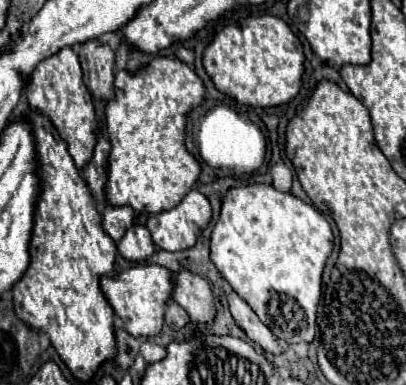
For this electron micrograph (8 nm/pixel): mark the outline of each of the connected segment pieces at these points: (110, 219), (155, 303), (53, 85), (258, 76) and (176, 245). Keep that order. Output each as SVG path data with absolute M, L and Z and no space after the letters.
M107 206L103 210L101 226L115 242L119 242L121 236L129 230L129 226L133 226L133 218L135 218L135 212L129 206L119 206L119 208Z
M137 264L115 276L101 276L101 290L131 336L155 336L161 332L171 288L171 272L159 264Z
M71 46L61 48L61 52L41 60L35 70L23 78L25 84L25 94L27 102L33 110L45 114L61 134L61 138L67 142L67 150L71 158L75 160L77 168L83 168L89 158L93 156L93 146L95 146L95 128L97 128L97 116L93 108L91 94L87 86L83 84L83 74L81 66L77 60L77 54L73 52Z
M249 16L245 22L219 30L203 52L203 68L215 88L247 106L279 106L293 100L301 88L303 46L277 16Z
M191 190L175 208L151 214L147 218L147 228L155 246L175 252L195 246L209 220L209 200L199 190Z

